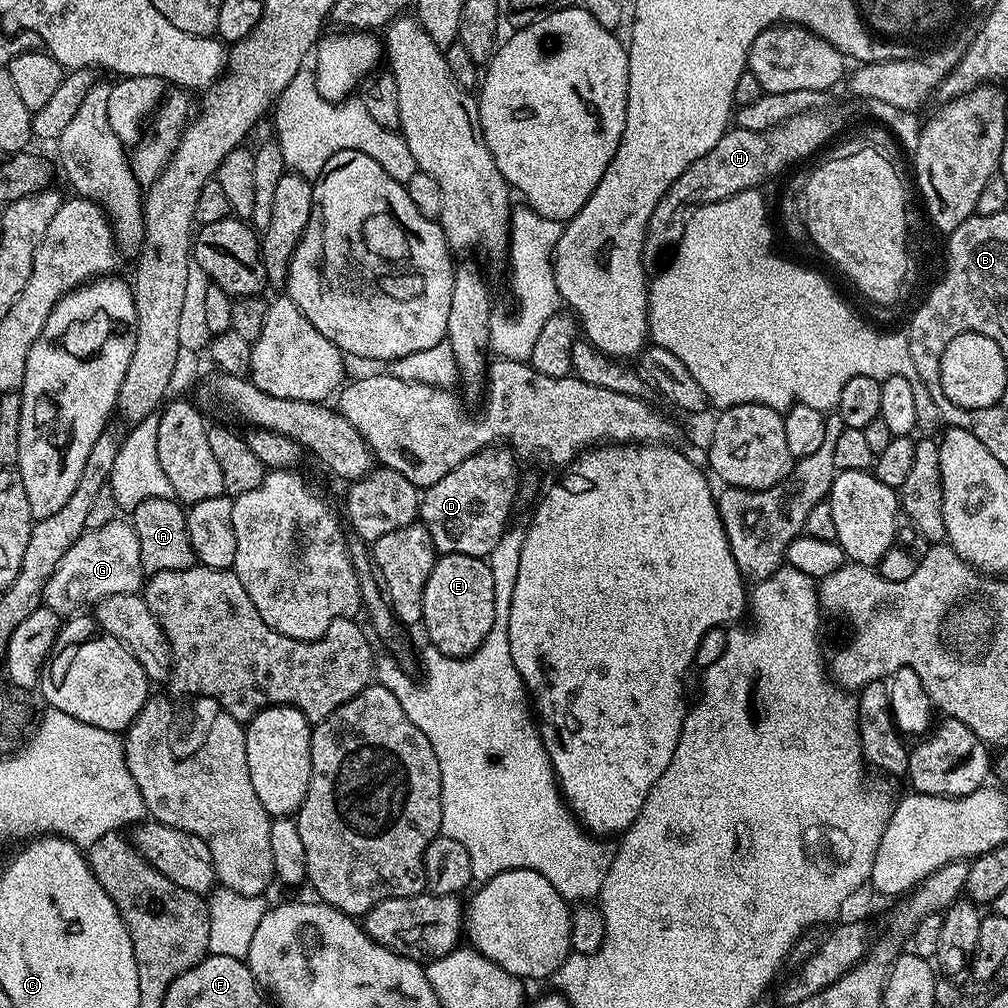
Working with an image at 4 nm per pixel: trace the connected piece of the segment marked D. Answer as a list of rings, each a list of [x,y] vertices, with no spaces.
[[[493,446],[484,448],[478,454],[466,458],[466,462],[458,462],[446,478],[434,482],[434,486],[423,489],[420,497],[419,523],[430,534],[437,553],[466,554],[487,558],[498,546],[502,534],[510,526],[508,518],[512,514],[512,507],[518,504],[518,475],[516,476],[517,457],[511,447]]]

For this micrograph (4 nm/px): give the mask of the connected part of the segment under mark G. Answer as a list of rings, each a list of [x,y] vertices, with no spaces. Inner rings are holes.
[[[118,518],[114,522],[106,522],[106,526],[88,528],[70,550],[62,556],[62,562],[54,570],[44,587],[43,603],[47,607],[59,609],[60,600],[65,600],[68,604],[89,604],[95,606],[109,596],[118,594],[139,593],[145,583],[146,573],[140,561],[140,551],[138,550],[138,534],[132,529],[131,523],[127,519]]]

